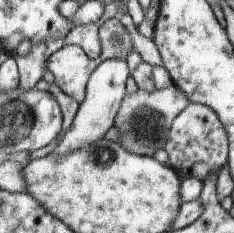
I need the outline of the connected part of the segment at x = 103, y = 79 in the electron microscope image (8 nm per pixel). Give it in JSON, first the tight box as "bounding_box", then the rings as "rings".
{"bounding_box":[51,58,130,158],"rings":[[[122,58],[106,59],[93,69],[87,82],[85,99],[79,105],[78,112],[76,112],[68,132],[64,134],[62,140],[58,142],[58,146],[51,152],[56,158],[62,158],[62,156],[86,146],[86,144],[104,139],[106,132],[114,126],[114,118],[116,118],[121,102],[128,92],[126,80],[130,75],[127,63]]]}

